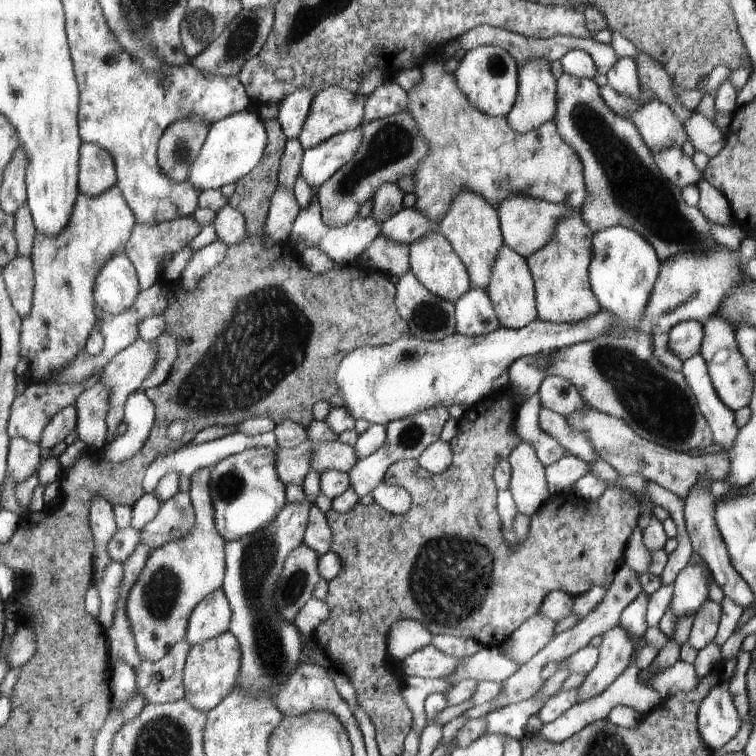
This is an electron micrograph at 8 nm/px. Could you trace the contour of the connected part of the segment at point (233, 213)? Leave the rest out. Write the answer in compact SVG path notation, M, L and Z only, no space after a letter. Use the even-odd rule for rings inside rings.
M229 204L216 214L212 224L217 232L217 240L232 246L246 240L246 221L242 213Z

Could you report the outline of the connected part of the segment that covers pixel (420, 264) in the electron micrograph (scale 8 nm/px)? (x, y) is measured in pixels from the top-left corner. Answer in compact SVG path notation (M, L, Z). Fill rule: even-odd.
M432 232L416 242L410 243L409 268L412 274L420 281L420 284L432 292L434 296L446 300L446 302L456 302L457 298L464 296L470 290L470 279L464 263L458 258L452 248L452 244L438 232Z

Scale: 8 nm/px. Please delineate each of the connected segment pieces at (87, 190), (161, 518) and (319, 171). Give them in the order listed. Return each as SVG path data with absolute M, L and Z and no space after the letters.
M82 142L79 148L79 192L88 198L100 196L106 188L117 184L114 163L110 155L96 143Z
M179 492L158 510L156 518L140 531L140 545L146 544L151 551L158 550L170 540L186 538L195 522L195 510L190 494Z
M362 128L344 131L312 150L303 150L300 177L308 186L322 186L341 166L356 156L362 140Z

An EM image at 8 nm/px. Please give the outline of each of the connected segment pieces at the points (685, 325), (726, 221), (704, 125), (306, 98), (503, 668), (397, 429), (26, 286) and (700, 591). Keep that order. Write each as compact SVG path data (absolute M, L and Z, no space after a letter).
M696 320L679 322L668 332L668 348L680 360L688 360L700 352L703 323Z
M706 179L700 180L698 208L705 218L724 226L737 226L727 198Z
M697 110L692 111L686 118L683 127L695 152L702 152L710 159L720 154L720 150L726 146L725 133Z
M297 90L281 102L277 120L287 140L300 136L314 96L312 90Z
M484 647L476 654L460 660L462 662L456 666L456 672L442 679L450 684L466 679L502 683L521 667L502 655L499 647Z
M434 407L388 423L384 444L370 454L368 458L357 462L352 470L347 472L350 486L354 488L356 494L360 498L371 494L372 490L383 481L388 467L392 464L398 461L417 459L428 446L440 439L443 426L450 417L446 407Z
M20 256L12 258L2 267L2 278L6 284L10 302L14 310L18 312L20 320L24 320L32 310L32 299L34 292L33 262L31 256Z
M704 561L702 564L690 563L674 580L674 596L670 606L676 616L676 623L686 614L696 614L696 610L708 602L708 586L713 581L708 569Z

